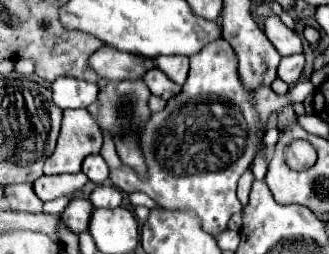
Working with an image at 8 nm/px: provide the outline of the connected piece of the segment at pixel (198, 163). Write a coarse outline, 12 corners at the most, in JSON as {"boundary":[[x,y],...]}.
{"boundary":[[223,38],[191,56],[183,90],[151,114],[147,178],[109,180],[219,234],[257,152],[257,118],[303,102],[261,86],[253,104]]}

